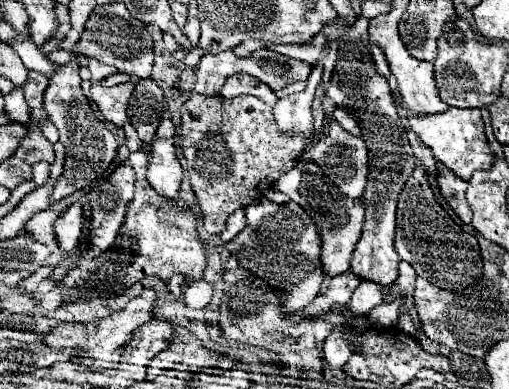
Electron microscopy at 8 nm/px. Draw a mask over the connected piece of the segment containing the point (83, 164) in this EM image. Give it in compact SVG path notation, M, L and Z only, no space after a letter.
M69 60L59 74L51 76L51 82L45 90L45 98L43 98L43 108L49 116L49 120L55 124L55 128L61 134L61 144L65 146L65 166L63 166L63 174L57 178L57 184L51 192L51 200L49 206L53 206L55 202L63 200L65 196L89 186L93 180L101 178L103 172L107 172L109 164L115 158L117 146L123 144L125 140L125 132L119 128L117 130L117 138L115 134L109 130L109 126L97 118L97 114L93 112L89 100L81 94L81 78L77 74L79 64L75 60Z

